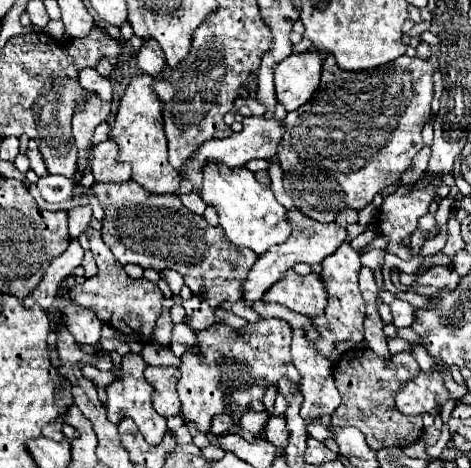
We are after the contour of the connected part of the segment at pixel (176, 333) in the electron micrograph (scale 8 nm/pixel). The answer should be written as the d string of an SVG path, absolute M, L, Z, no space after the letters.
M174 324L174 328L172 328L170 352L172 352L174 356L182 356L188 348L192 348L192 344L196 344L194 332L192 332L186 324Z

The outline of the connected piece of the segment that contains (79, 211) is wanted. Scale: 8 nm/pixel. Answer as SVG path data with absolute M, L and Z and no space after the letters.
M90 204L78 206L78 208L70 210L68 212L68 232L70 232L70 238L78 238L86 230L86 226L90 224L90 218L92 218Z

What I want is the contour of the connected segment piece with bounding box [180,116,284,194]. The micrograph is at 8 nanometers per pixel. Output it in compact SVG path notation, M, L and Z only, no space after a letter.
M250 116L242 120L244 130L240 134L232 134L228 138L222 140L208 140L206 144L198 146L198 150L194 152L194 156L188 160L188 166L184 168L184 172L180 172L182 180L188 180L192 184L192 192L200 192L202 186L202 168L206 168L206 164L210 164L210 160L214 160L216 164L228 166L228 168L240 168L244 166L248 160L254 158L264 158L270 160L276 156L276 146L284 134L284 124L278 122L276 118L272 120L264 120L262 116Z

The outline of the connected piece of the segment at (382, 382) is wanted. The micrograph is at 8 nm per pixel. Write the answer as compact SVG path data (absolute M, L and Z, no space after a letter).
M360 350L346 354L338 360L334 366L334 380L336 388L342 396L342 404L338 410L332 414L332 426L334 428L344 428L344 426L354 426L358 428L370 448L380 450L386 446L410 446L416 440L420 440L424 426L420 416L404 416L394 408L394 392L400 388L402 382L410 380L420 372L418 362L410 352L398 352L390 358L380 358L372 350Z

